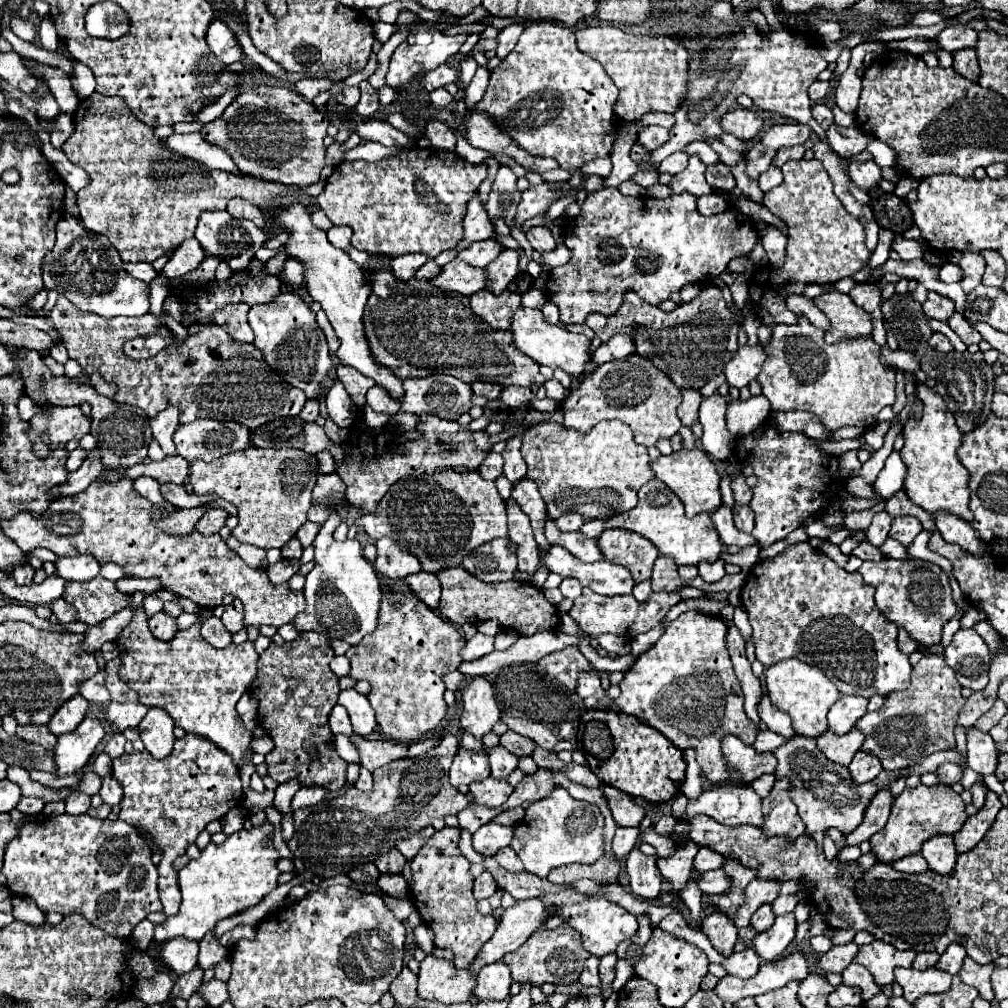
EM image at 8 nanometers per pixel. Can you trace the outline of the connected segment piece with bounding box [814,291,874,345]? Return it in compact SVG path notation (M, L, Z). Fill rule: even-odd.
M830 291L814 299L816 305L824 311L824 315L830 319L830 331L824 335L826 343L834 345L842 339L858 339L858 337L870 337L872 335L872 319L870 315L858 307L848 295Z

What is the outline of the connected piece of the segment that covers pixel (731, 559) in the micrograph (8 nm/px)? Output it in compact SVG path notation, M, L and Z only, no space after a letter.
M758 545L744 547L744 549L740 549L740 553L736 553L736 555L724 553L722 559L724 559L726 563L734 563L734 565L742 567L742 571L748 573L748 571L758 563L758 559L760 559L760 547L758 547Z

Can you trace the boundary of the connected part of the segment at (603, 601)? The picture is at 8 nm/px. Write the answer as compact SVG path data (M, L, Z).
M584 589L584 593L574 601L574 607L570 609L570 617L578 623L578 627L588 633L588 635L602 635L602 633L612 633L620 637L636 637L638 633L650 631L656 623L660 623L670 607L680 603L684 597L678 591L660 591L652 593L648 597L648 603L638 603L632 595L616 595L616 597L604 597L594 593L592 589Z

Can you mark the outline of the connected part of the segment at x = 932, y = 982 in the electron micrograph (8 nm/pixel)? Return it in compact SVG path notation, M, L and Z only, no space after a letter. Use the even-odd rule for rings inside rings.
M900 967L894 971L894 975L896 975L896 983L904 989L904 999L908 1003L914 1003L924 993L944 993L952 985L952 977L944 971L938 971L936 967L926 971Z

